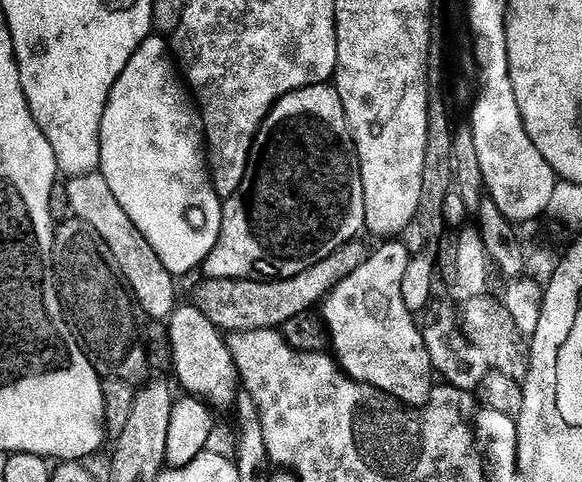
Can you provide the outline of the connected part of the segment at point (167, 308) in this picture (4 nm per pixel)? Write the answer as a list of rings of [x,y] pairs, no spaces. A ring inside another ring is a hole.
[[[100,172],[78,173],[70,176],[65,185],[65,197],[73,208],[72,216],[93,230],[93,236],[107,250],[108,260],[127,286],[132,300],[153,315],[168,316],[178,304],[174,274],[167,272],[152,249],[146,246],[123,207],[116,202],[107,179]]]

